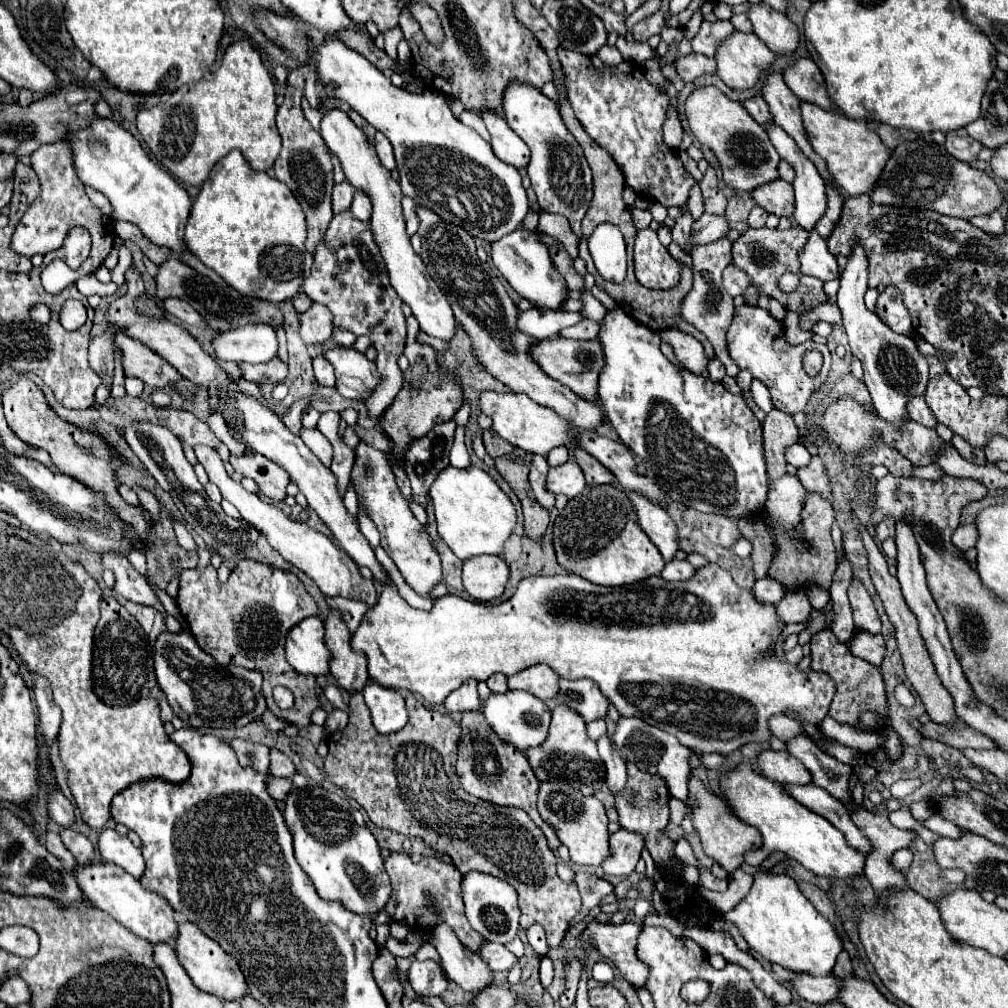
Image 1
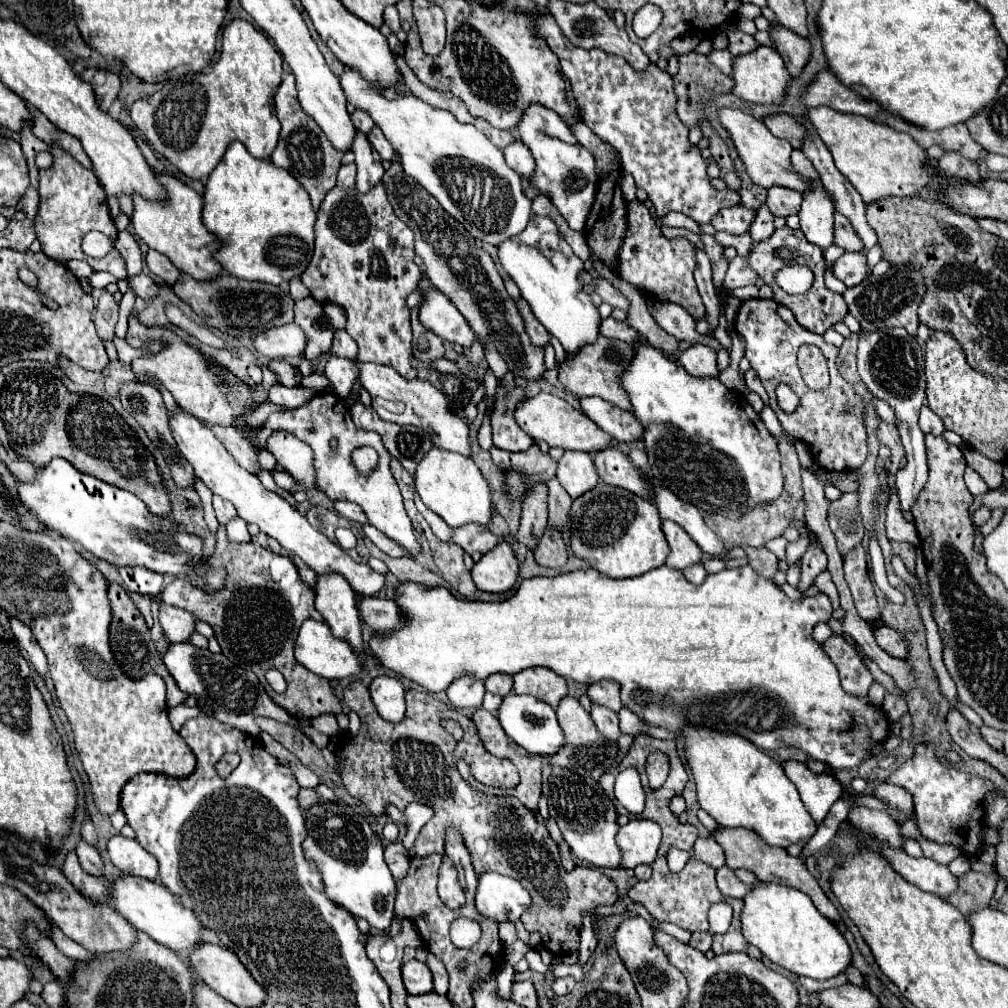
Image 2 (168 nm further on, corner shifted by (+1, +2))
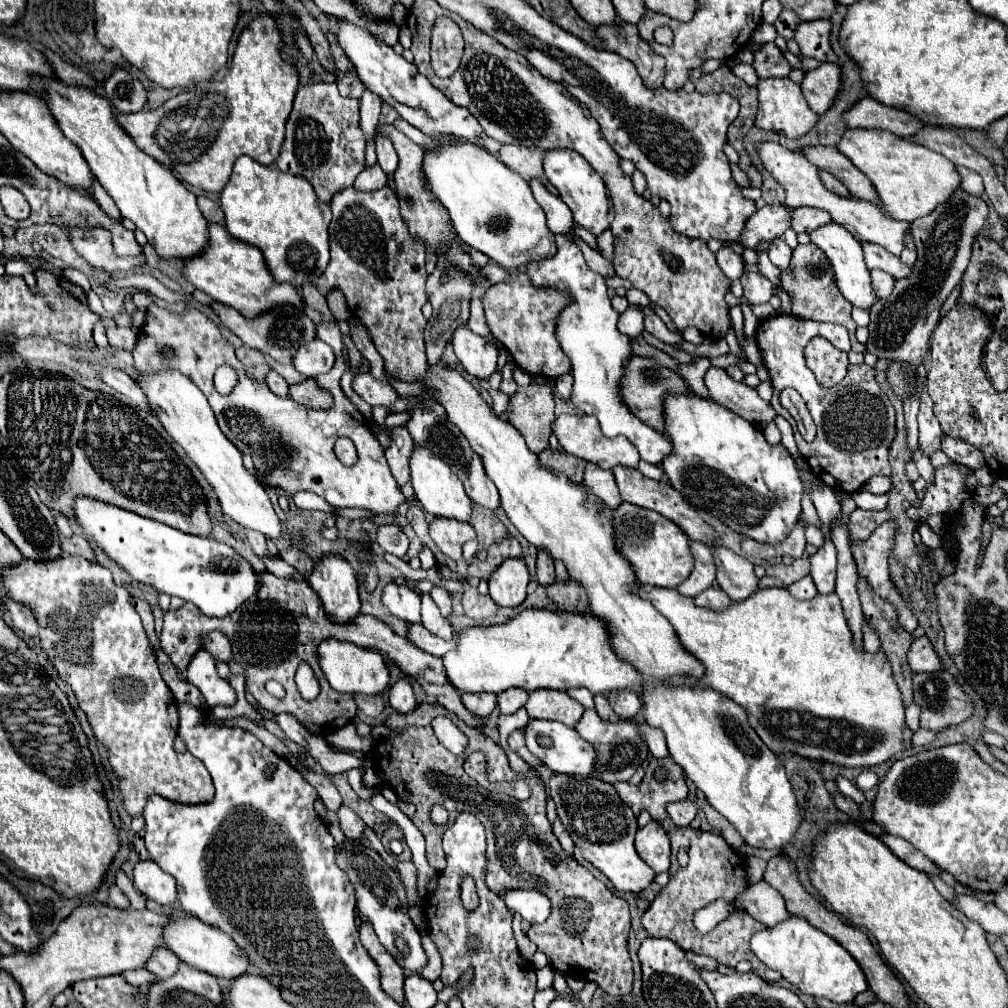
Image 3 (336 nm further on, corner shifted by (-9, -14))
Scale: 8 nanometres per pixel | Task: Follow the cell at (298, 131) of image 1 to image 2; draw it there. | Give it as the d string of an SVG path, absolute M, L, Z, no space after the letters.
M286 74L286 78L282 80L274 100L276 100L274 102L276 104L276 114L278 114L278 120L282 124L282 130L280 130L280 140L278 140L270 160L276 166L288 170L292 176L298 178L298 182L310 194L314 210L318 210L322 198L326 196L326 192L336 186L336 172L340 168L344 152L338 152L338 148L334 148L330 144L330 140L326 140L326 134L318 128L314 118L306 116L306 112L302 110L302 106L298 102L296 84L294 84L292 74Z

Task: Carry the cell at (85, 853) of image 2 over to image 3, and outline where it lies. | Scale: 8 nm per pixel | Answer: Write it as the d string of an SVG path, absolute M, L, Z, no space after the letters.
M110 884L110 888L108 888L108 896L110 896L112 906L118 906L118 908L128 908L128 906L130 906L128 898L122 894L122 890L120 890L116 884Z

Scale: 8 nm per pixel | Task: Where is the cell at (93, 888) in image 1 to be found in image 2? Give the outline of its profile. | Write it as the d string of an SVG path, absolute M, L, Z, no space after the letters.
M120 876L110 886L114 892L110 904L116 908L116 912L122 914L140 932L148 934L152 940L164 944L166 948L172 948L174 952L192 950L202 942L202 924L198 916L192 910L184 908L182 900L178 900L178 896L174 896L166 886L136 876Z

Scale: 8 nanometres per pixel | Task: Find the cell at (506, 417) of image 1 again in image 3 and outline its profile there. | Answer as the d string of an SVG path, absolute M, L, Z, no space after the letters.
M562 414L552 422L552 434L558 438L562 450L566 454L578 456L586 462L592 462L604 470L612 470L614 466L622 464L628 468L636 468L640 462L640 456L636 452L636 448L632 448L632 444L628 444L628 440L624 440L624 436L616 436L616 438L606 438L600 432L600 426L596 424L594 416L578 416L578 414Z

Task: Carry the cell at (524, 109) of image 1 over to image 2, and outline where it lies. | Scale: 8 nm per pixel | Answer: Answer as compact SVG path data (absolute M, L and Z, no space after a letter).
M532 104L524 112L522 122L518 124L518 134L536 160L532 186L544 194L550 194L552 204L560 210L572 230L584 230L598 186L598 178L594 174L594 156L576 140L572 130L560 120L558 114L542 108L540 104Z

